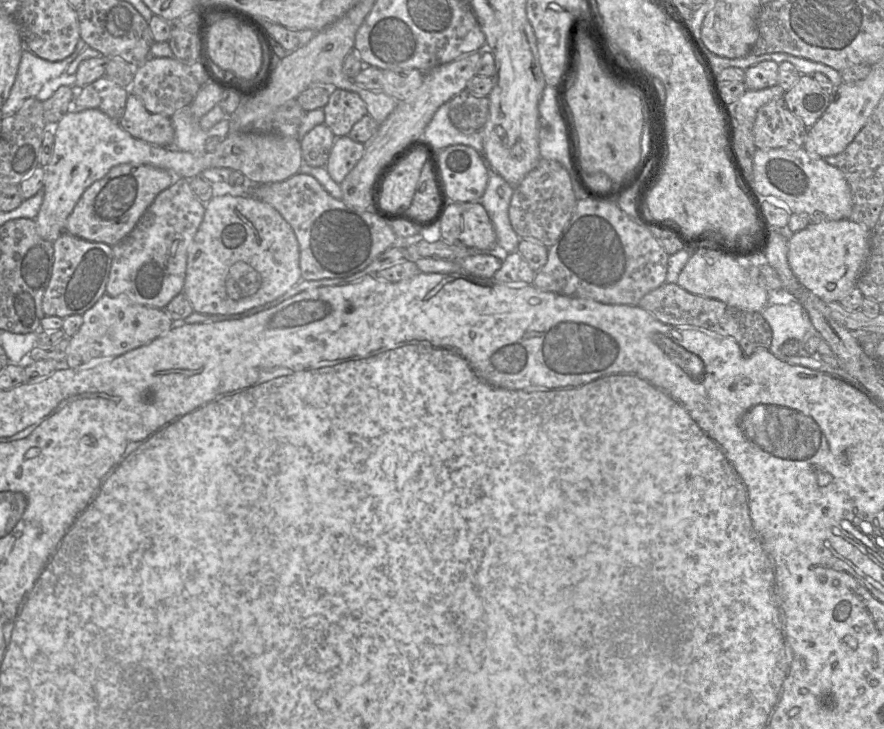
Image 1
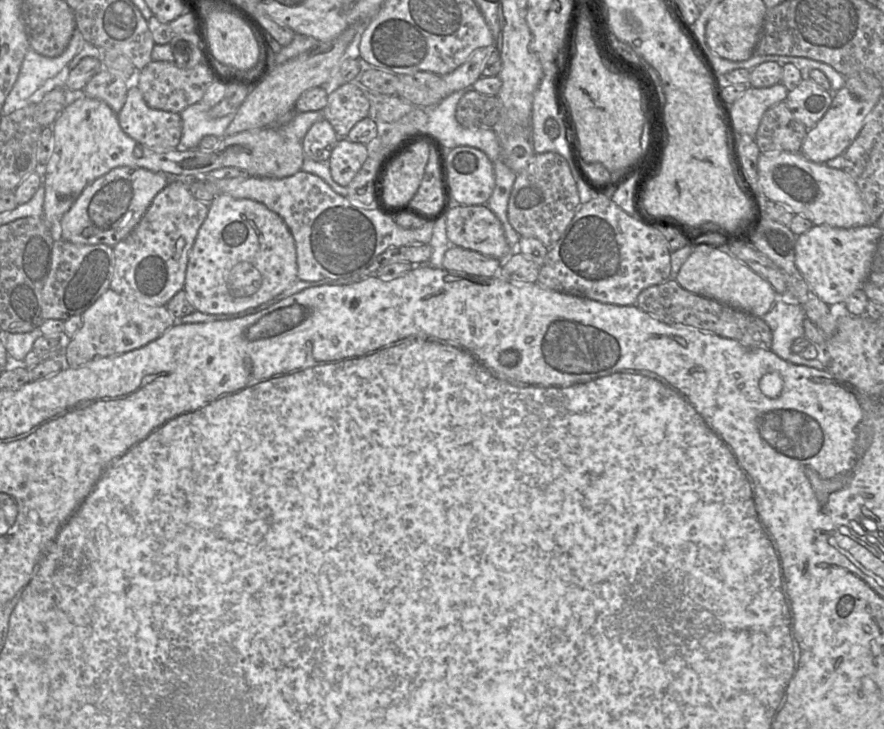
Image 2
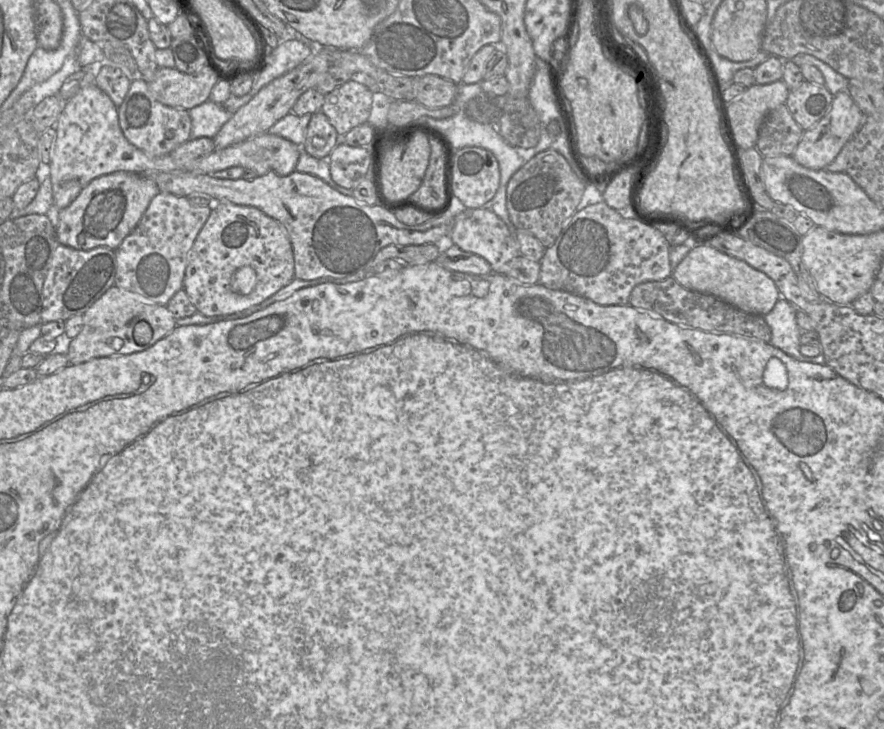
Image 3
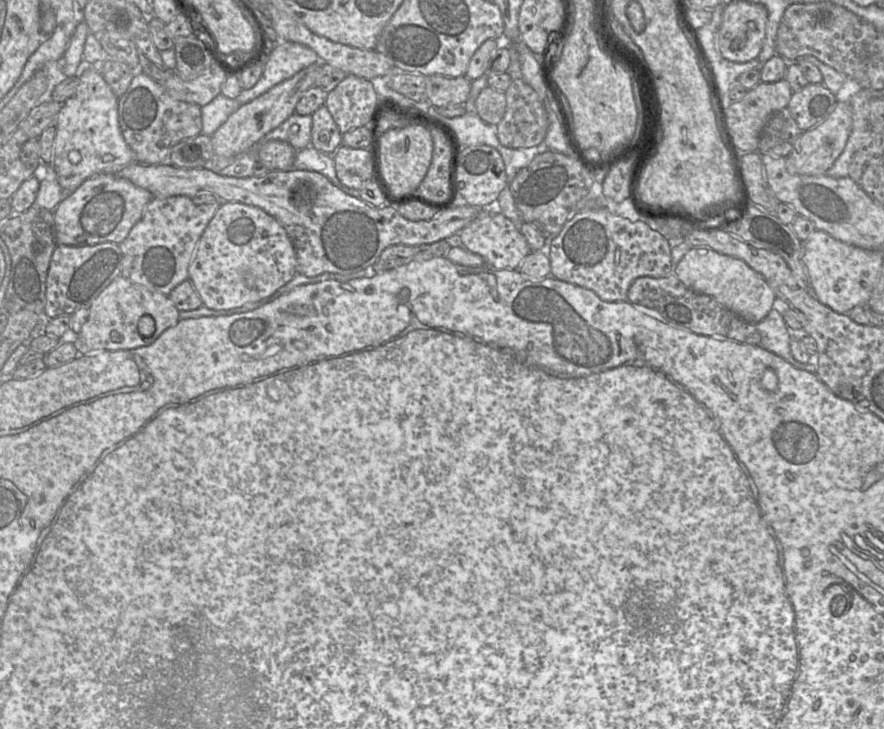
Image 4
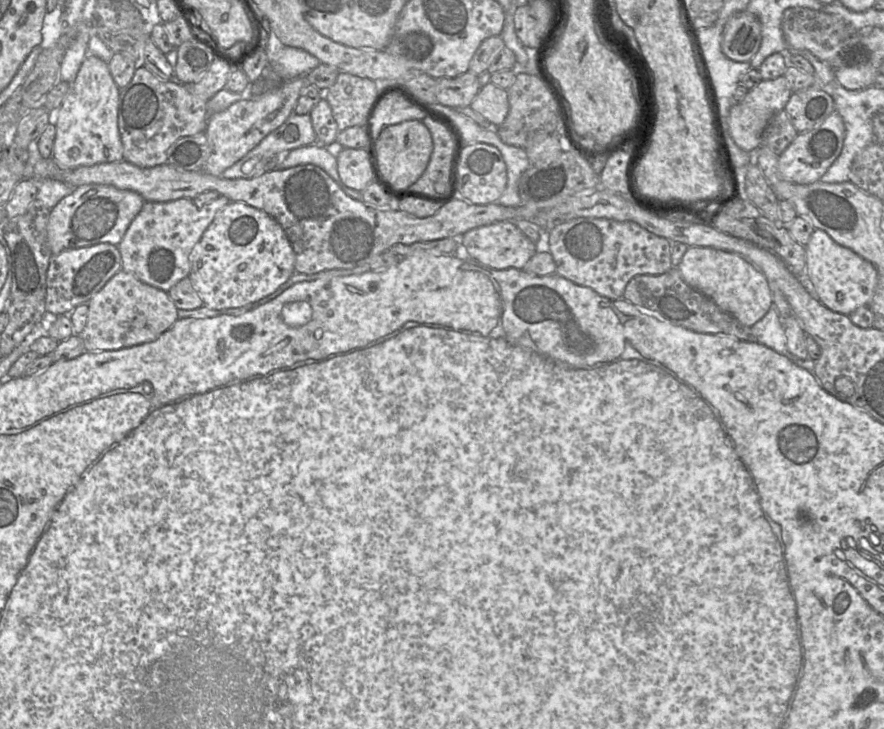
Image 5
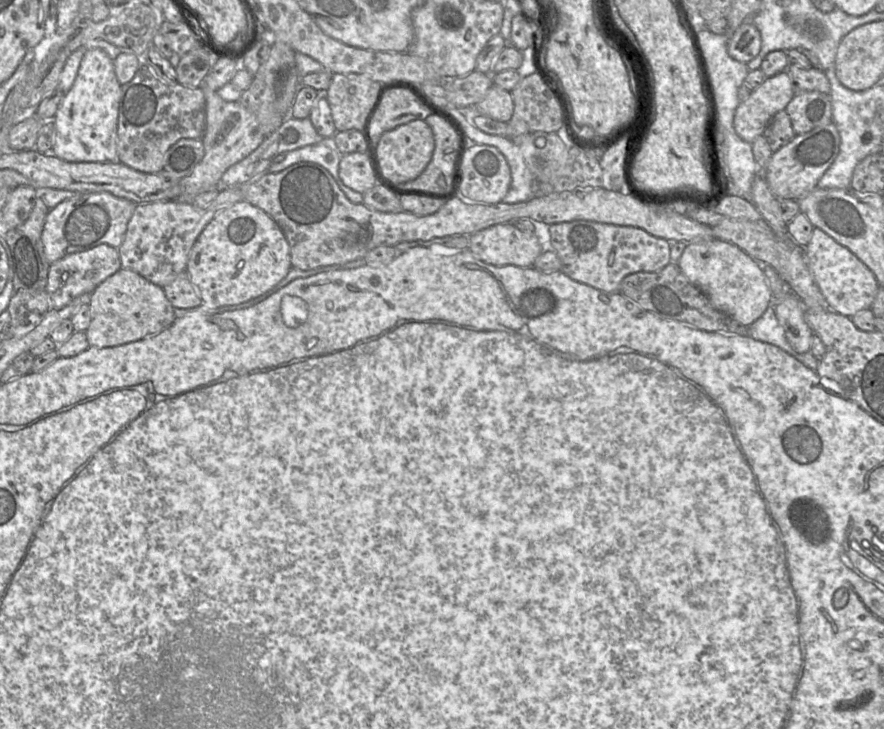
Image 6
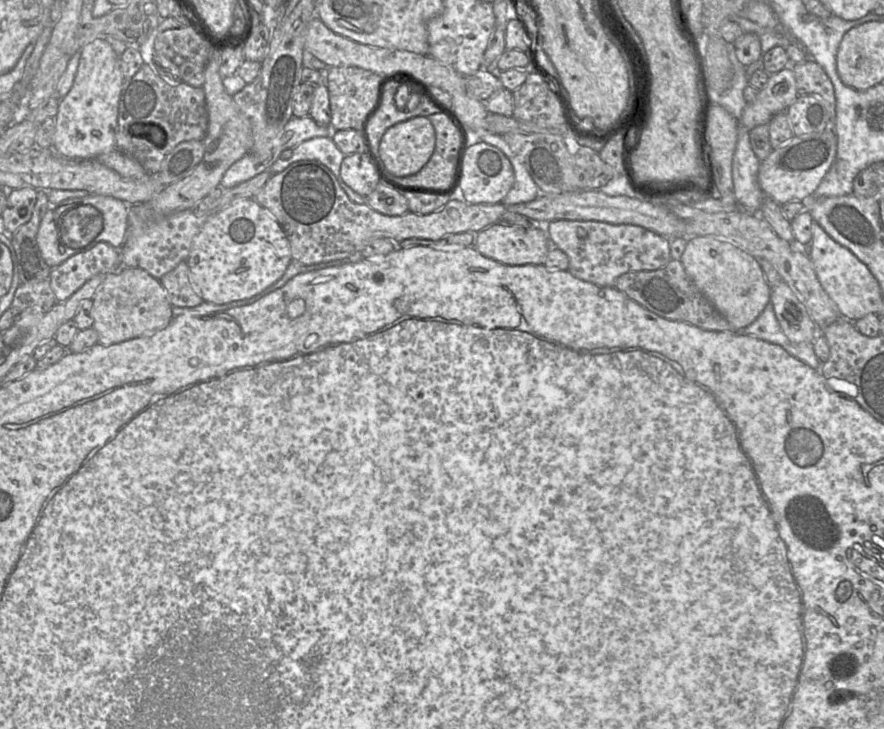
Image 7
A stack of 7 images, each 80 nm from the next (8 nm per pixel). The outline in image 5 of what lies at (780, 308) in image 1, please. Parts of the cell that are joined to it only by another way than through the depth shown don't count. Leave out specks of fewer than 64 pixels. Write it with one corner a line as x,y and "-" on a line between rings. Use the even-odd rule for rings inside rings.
773,303
764,317
750,328
755,341
787,357
798,366
814,373
815,361
813,359
801,359
789,351
783,328
783,320
773,306

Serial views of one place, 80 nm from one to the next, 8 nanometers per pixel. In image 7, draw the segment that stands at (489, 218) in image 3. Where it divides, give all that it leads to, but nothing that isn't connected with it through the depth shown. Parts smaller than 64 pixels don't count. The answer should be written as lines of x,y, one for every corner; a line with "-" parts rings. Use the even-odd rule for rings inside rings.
495,223
475,234
475,248
505,265
544,265
552,244
537,224
530,227

